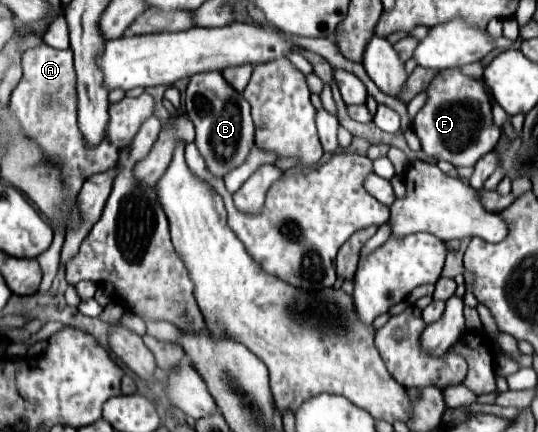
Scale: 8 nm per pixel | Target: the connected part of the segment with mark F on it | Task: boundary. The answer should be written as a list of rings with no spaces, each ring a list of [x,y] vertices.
[[[447,68],[433,78],[427,88],[425,104],[413,120],[413,132],[429,158],[451,162],[455,168],[475,166],[481,156],[495,148],[501,136],[501,128],[493,122],[491,104],[483,84],[477,78],[465,76],[459,68]]]

